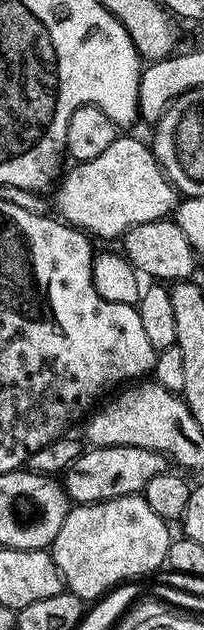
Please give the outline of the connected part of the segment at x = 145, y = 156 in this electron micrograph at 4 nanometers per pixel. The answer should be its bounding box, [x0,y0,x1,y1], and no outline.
[55,135,179,240]

